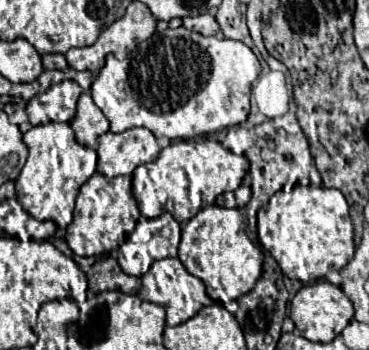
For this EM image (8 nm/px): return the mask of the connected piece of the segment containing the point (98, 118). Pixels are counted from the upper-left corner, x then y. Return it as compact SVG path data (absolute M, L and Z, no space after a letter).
M84 92L78 100L78 114L76 118L70 122L74 134L76 134L76 140L84 146L90 146L94 148L96 146L96 140L100 134L108 132L110 124L108 120L104 118L102 110L94 104L92 96L88 92Z

